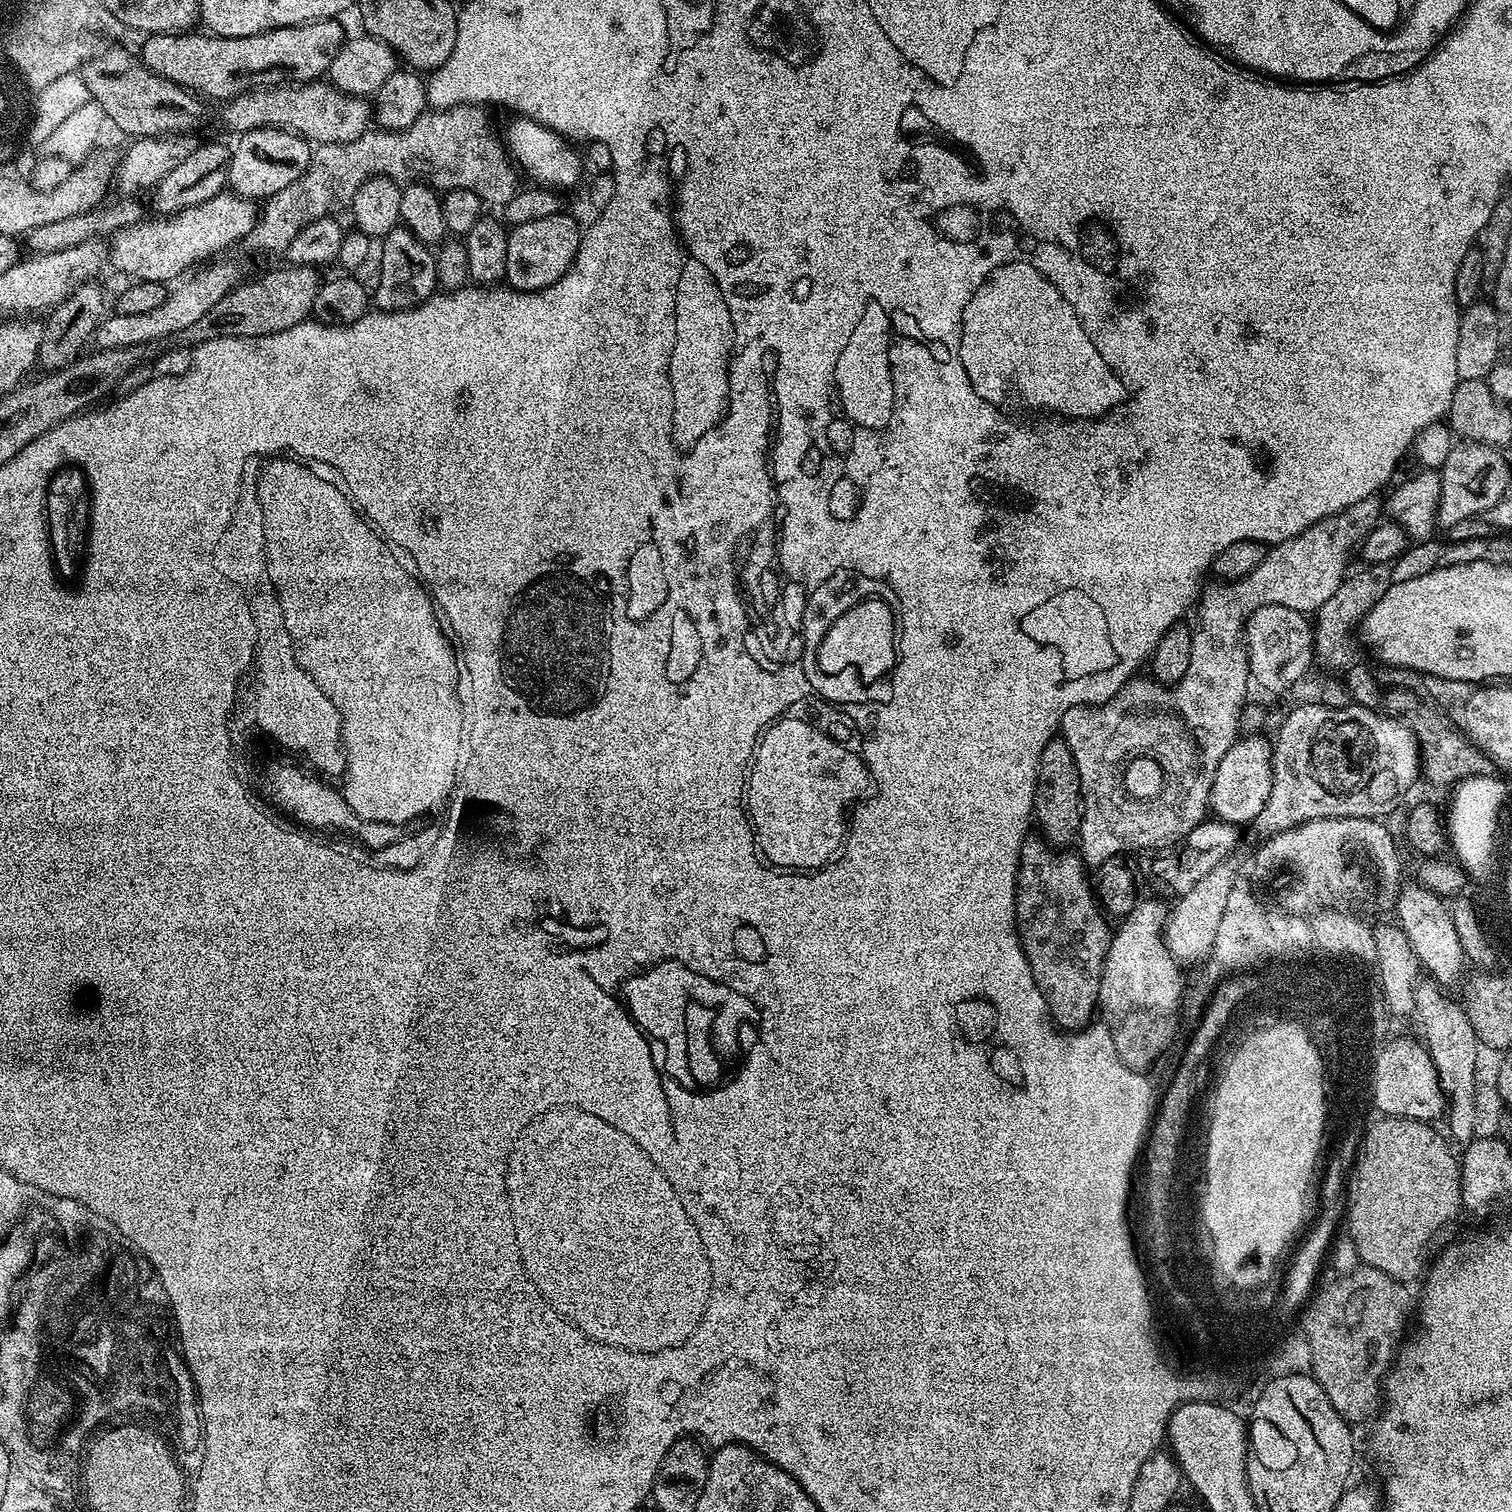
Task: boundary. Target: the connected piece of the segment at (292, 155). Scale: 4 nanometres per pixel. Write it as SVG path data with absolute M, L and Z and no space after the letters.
M255 128L239 133L237 140L240 141L231 145L228 188L253 202L263 202L278 194L278 190L286 190L286 186L298 179L312 160L309 141L285 128Z

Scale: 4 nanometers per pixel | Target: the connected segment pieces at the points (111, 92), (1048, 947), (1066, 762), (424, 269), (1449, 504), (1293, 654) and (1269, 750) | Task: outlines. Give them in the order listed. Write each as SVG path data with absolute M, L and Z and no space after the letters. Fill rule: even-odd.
M105 50L84 64L83 74L88 96L102 106L107 119L116 123L128 138L192 134L204 120L201 101L173 80L154 75L135 51L115 56L111 50Z
M1032 838L1020 851L1020 872L1014 881L1016 931L1020 933L1020 944L1024 948L1026 960L1030 962L1034 982L1038 982L1048 1008L1052 1011L1052 1019L1061 1029L1083 1030L1093 1023L1092 1015L1098 1012L1100 979L1114 928L1108 925L1109 917L1098 903L1093 881L1088 881L1089 869L1084 861L1075 851L1053 850L1047 843L1044 844Z
M1054 738L1042 750L1042 758L1038 762L1038 782L1036 783L1036 806L1034 820L1049 836L1047 839L1056 846L1068 846L1080 835L1080 819L1084 813L1082 786L1078 778L1078 766L1074 766L1074 754L1070 754L1070 746L1062 738Z
M397 226L382 237L382 256L378 259L380 277L376 280L374 304L379 311L397 312L418 306L437 291L436 257L429 245L420 241L409 228Z
M1462 442L1460 464L1458 464L1458 449L1454 446L1450 450L1450 458L1446 458L1444 467L1439 469L1442 492L1440 494L1440 505L1438 506L1436 519L1441 525L1449 526L1456 522L1461 522L1462 519L1483 517L1484 513L1489 512L1499 500L1504 499L1510 488L1510 485L1504 481L1504 471L1510 467L1510 464L1508 460L1504 460L1503 454L1504 452L1499 447L1492 447L1488 444ZM1464 492L1470 494L1470 496L1476 494L1476 497L1484 496L1484 498L1460 498L1460 494L1464 496Z
M1262 606L1252 613L1244 630L1248 645L1248 671L1264 692L1269 688L1284 688L1304 671L1308 656L1314 650L1312 625L1313 621L1305 613L1286 606Z
M1245 735L1237 739L1236 743L1230 746L1230 750L1226 750L1222 762L1218 762L1210 805L1215 819L1248 826L1266 806L1272 784L1273 745L1262 739L1259 735Z

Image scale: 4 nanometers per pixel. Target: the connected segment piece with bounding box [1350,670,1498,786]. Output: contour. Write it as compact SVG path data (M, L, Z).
M1356 670L1350 674L1355 703L1362 707L1377 709L1386 716L1396 717L1401 724L1413 732L1420 748L1422 772L1432 772L1432 776L1435 778L1448 776L1449 786L1455 785L1464 777L1497 775L1498 769L1493 764L1492 757L1477 748L1468 737L1452 727L1451 724L1448 726L1440 724L1441 713L1435 707L1425 703L1415 691L1413 691L1414 693L1403 692L1400 688L1392 688L1384 696L1379 682L1370 673L1362 671Z

